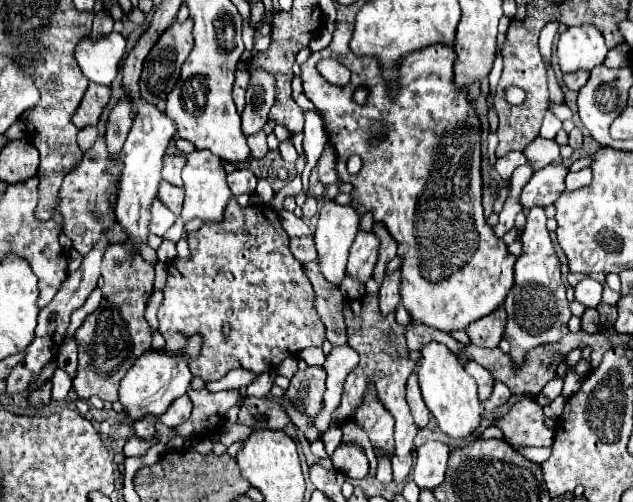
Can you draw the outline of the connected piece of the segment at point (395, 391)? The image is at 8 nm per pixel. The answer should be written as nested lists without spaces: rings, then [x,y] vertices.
[[[363,296],[357,300],[351,300],[347,304],[345,310],[345,324],[347,324],[347,338],[349,338],[349,346],[357,350],[357,354],[361,356],[359,366],[349,372],[345,384],[343,384],[343,398],[339,408],[333,412],[333,420],[329,426],[339,426],[341,420],[345,420],[349,414],[353,414],[359,404],[363,402],[363,396],[367,392],[367,386],[373,384],[379,402],[391,412],[391,416],[395,418],[395,458],[393,458],[393,478],[395,482],[405,482],[411,464],[413,464],[413,440],[417,434],[417,426],[413,422],[411,410],[407,406],[405,400],[405,382],[409,378],[409,374],[415,368],[415,362],[409,360],[409,352],[407,352],[407,344],[405,344],[405,328],[397,324],[395,316],[383,316],[379,310],[379,302],[377,296]]]

